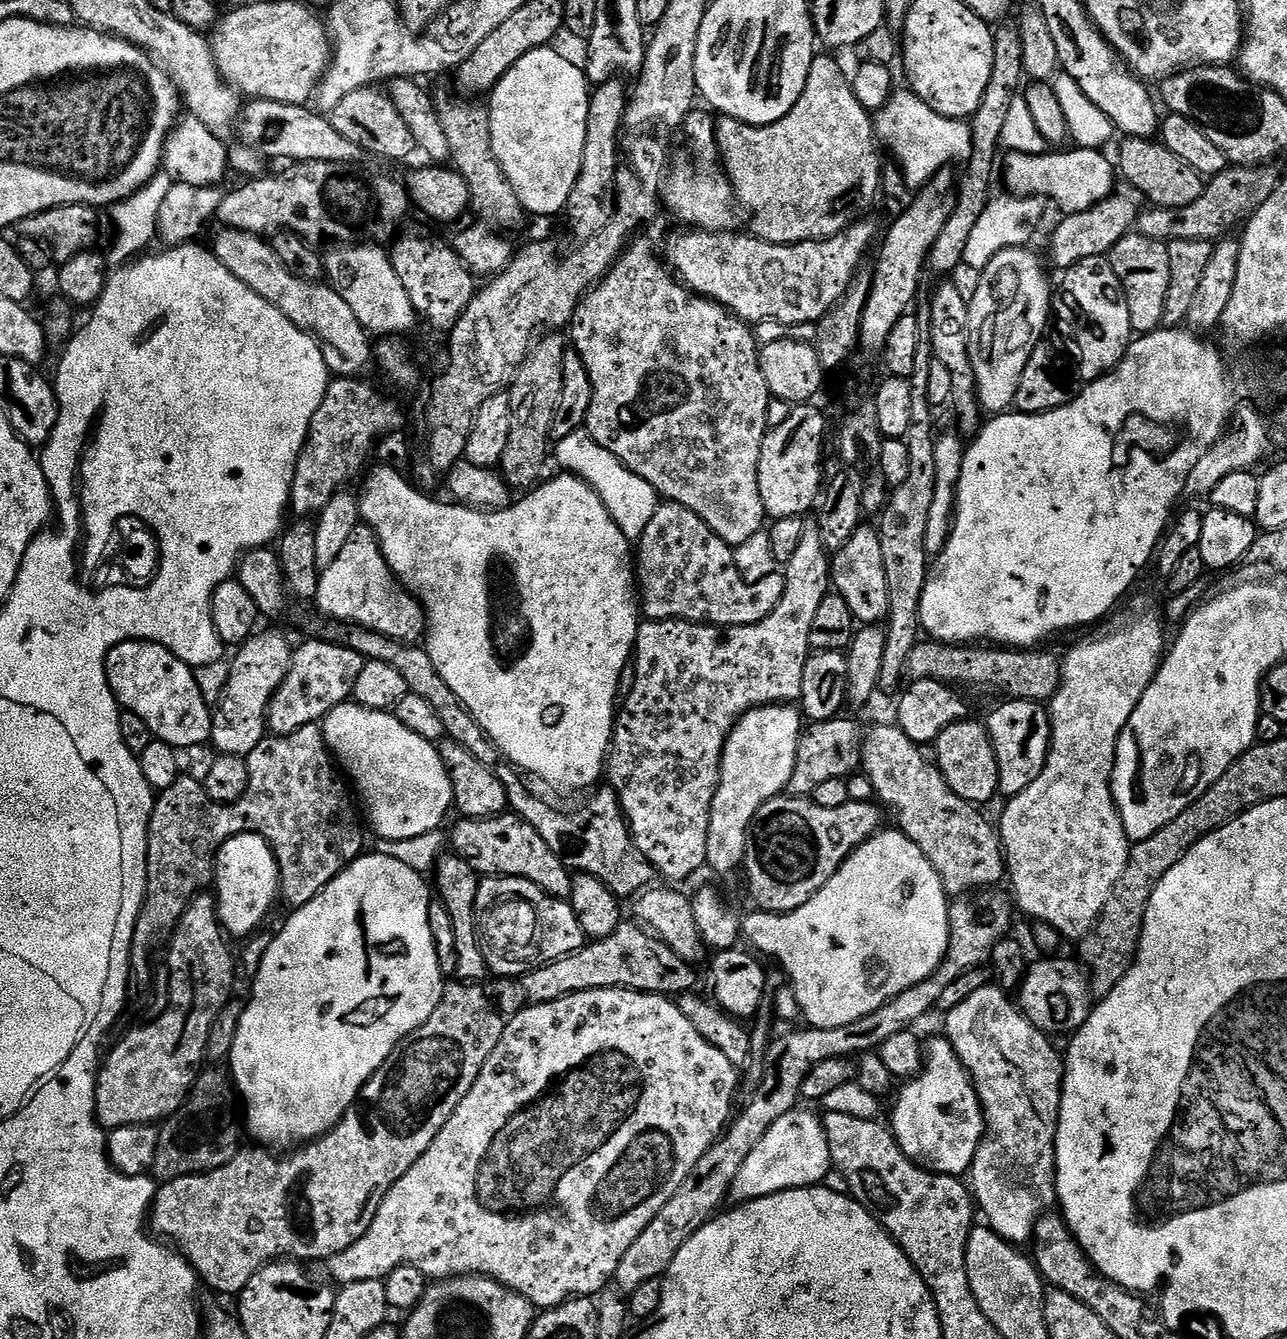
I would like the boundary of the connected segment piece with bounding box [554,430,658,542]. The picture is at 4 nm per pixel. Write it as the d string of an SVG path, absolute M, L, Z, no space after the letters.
M584 430L572 432L566 438L555 441L554 460L564 467L561 469L587 481L599 493L624 536L630 542L639 541L640 535L646 530L650 518L654 518L658 507L658 493L654 486L650 486L650 482L631 472L610 450L602 447Z

